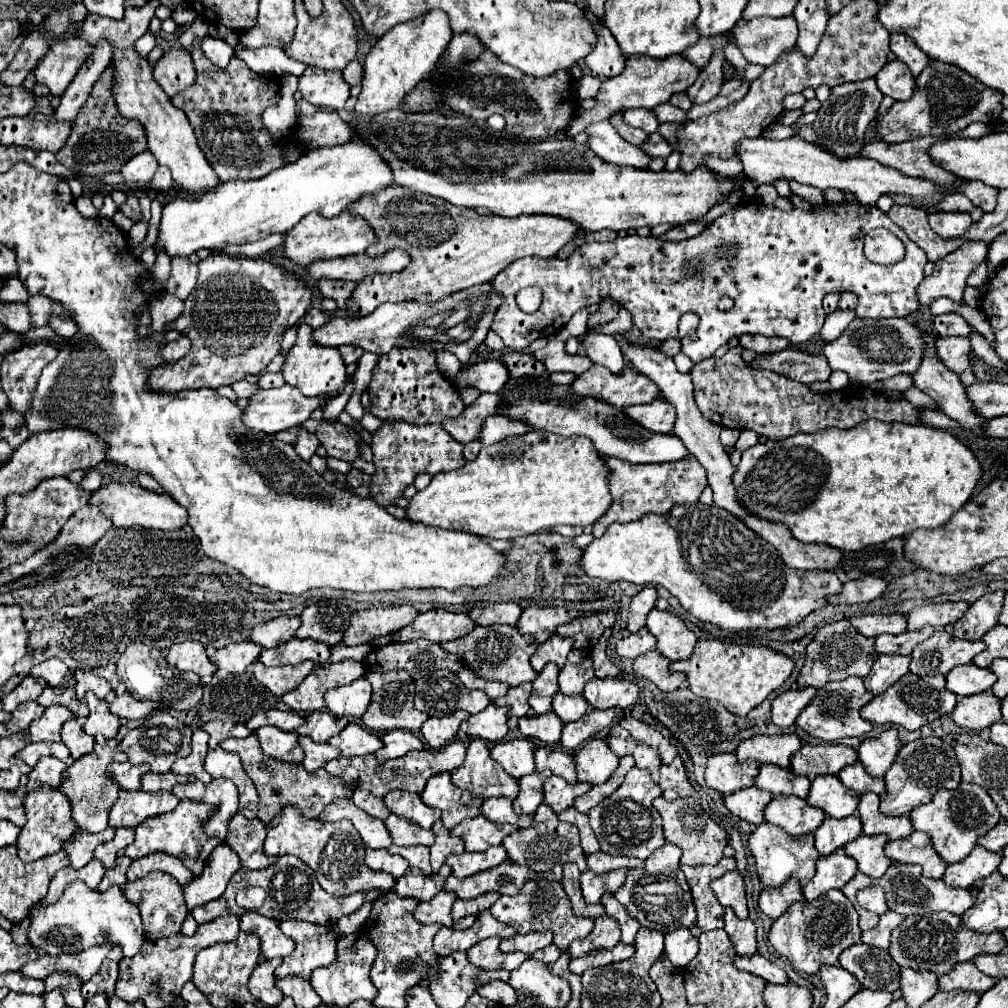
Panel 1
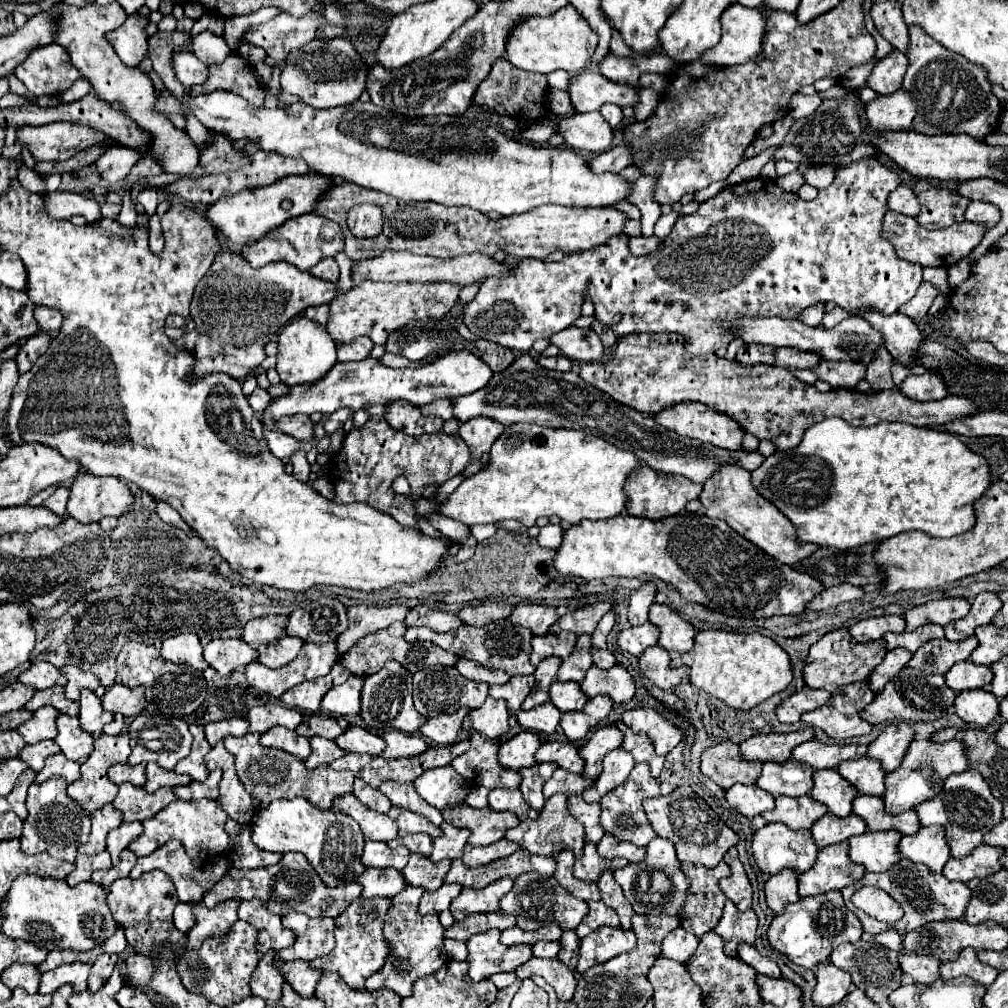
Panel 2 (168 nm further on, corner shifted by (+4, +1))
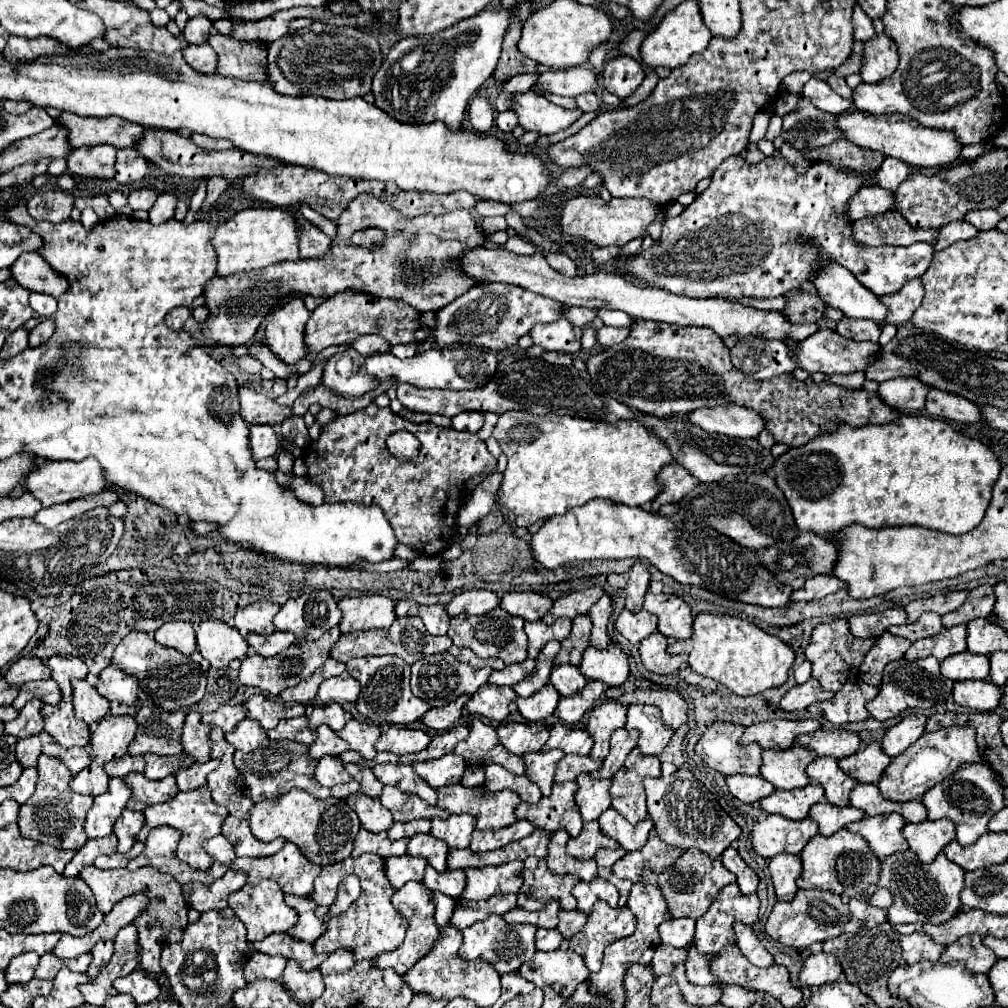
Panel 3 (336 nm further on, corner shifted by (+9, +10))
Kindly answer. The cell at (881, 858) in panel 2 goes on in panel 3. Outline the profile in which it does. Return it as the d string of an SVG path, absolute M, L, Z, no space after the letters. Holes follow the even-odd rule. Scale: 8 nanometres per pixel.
M878 814L872 818L864 816L862 820L848 824L846 828L854 834L860 834L872 848L872 854L884 860L894 852L908 850L908 844L902 836L904 824L906 820L900 814Z

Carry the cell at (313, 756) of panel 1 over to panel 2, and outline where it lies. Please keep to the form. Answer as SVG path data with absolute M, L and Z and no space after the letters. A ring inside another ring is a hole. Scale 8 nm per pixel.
M311 737L311 749L313 751L311 751L309 759L305 761L307 769L327 765L327 763L331 763L331 761L345 755L345 751L339 749L335 741L329 741L329 739L323 739L323 737Z

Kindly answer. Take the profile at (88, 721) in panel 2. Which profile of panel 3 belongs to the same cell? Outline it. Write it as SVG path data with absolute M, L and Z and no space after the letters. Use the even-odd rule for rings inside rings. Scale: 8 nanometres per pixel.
M76 680L74 684L74 710L80 720L86 724L94 724L102 720L110 708L110 702L102 698L94 686L90 686L86 680Z

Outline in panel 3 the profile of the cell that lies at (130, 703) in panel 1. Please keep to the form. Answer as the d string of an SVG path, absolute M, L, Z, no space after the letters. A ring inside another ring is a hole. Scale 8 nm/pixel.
M108 666L102 670L102 674L98 676L98 684L96 690L100 692L100 696L104 696L106 700L116 700L120 704L126 706L134 706L136 702L136 694L138 694L138 680L126 672L122 672L116 666Z

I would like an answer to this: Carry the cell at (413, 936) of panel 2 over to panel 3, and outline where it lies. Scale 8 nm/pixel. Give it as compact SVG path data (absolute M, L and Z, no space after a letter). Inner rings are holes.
M416 880L404 884L400 890L394 892L392 896L392 904L394 908L408 920L408 932L406 932L406 938L404 942L394 950L394 952L388 952L384 956L376 956L376 960L372 960L372 964L376 968L392 968L394 972L398 972L400 976L410 968L414 966L418 960L422 960L432 948L434 948L434 940L438 938L438 926L436 926L436 920L434 920L434 900L432 900L432 894Z

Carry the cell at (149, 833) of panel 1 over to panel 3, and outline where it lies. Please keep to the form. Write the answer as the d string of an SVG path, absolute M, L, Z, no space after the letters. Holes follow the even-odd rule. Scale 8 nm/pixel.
M206 786L198 788L198 790L192 790L192 792L178 792L178 796L174 796L172 800L164 802L164 804L154 804L152 808L146 808L144 812L146 816L146 822L144 822L144 828L140 830L140 834L136 836L136 840L140 842L146 842L150 830L166 824L166 826L172 826L176 830L182 832L182 838L180 838L180 848L178 848L178 858L188 862L190 866L194 868L202 868L202 870L208 870L210 864L212 864L212 858L206 854L204 850L204 842L212 836L218 836L220 834L220 826L224 822L224 818L228 816L228 810L214 804L212 796L210 796L210 790Z

